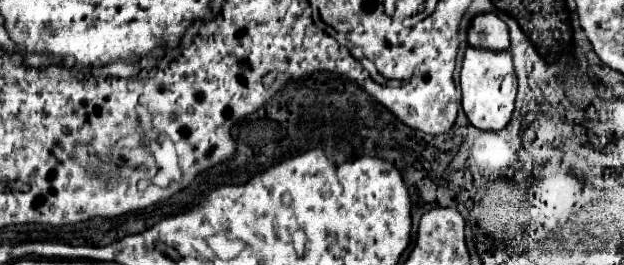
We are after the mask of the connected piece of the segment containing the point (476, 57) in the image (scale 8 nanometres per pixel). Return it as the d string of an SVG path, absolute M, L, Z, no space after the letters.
M467 47L461 67L461 91L463 91L463 111L475 127L485 131L503 129L511 119L517 93L517 77L513 71L511 53Z

